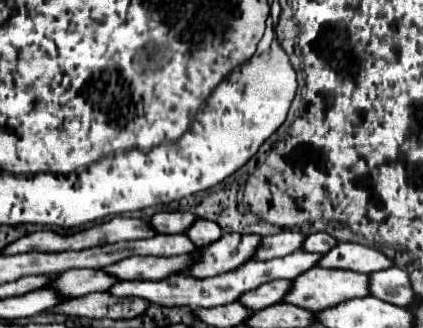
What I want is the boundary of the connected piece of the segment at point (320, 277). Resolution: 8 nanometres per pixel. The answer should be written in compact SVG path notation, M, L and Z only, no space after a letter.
M315 266L293 280L293 290L285 302L319 312L333 306L309 306L309 304L341 304L353 298L371 296L369 276L353 270L329 270Z

